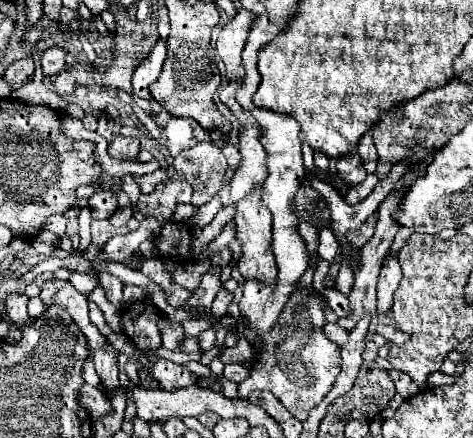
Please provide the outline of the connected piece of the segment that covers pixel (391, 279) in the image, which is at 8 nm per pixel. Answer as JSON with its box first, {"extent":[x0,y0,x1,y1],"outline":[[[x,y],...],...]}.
{"extent":[378,254,402,312],"outline":[[[390,254],[382,262],[378,278],[378,312],[388,312],[392,306],[392,294],[398,288],[402,278],[402,268],[396,254]]]}

